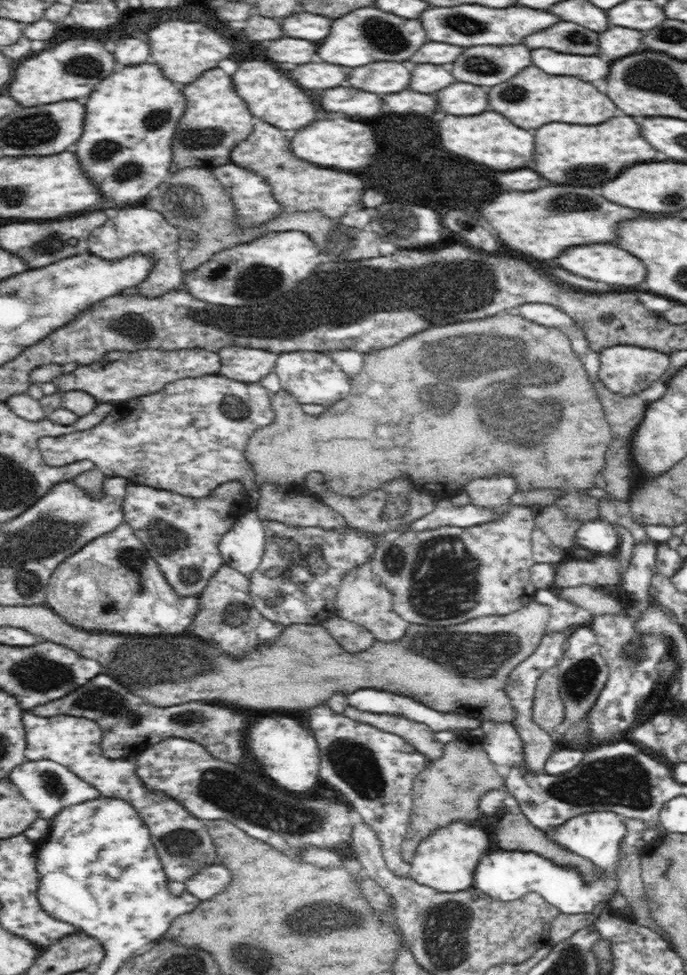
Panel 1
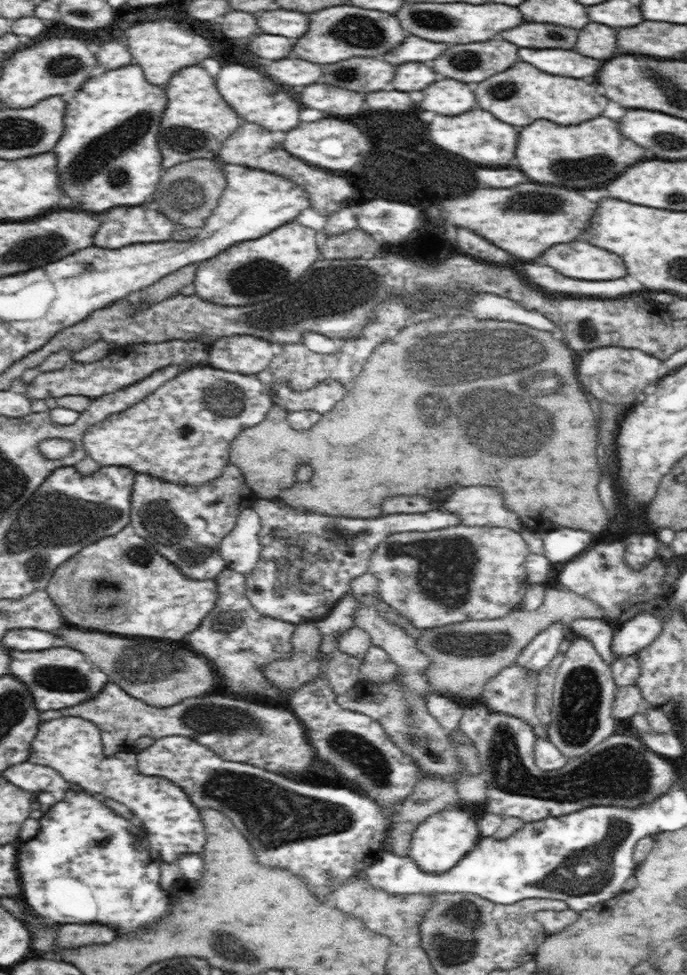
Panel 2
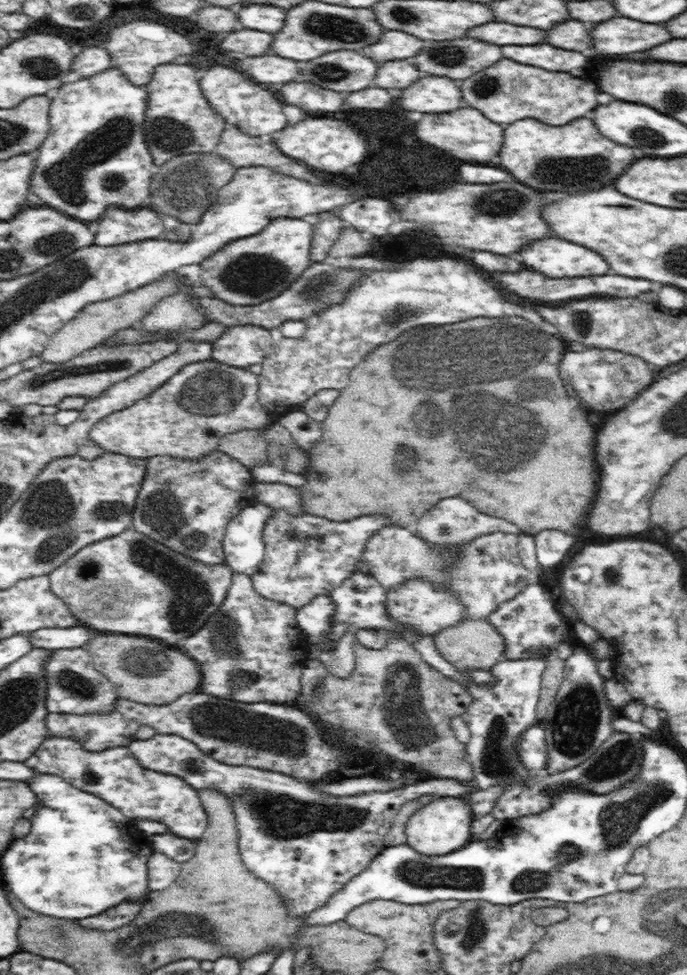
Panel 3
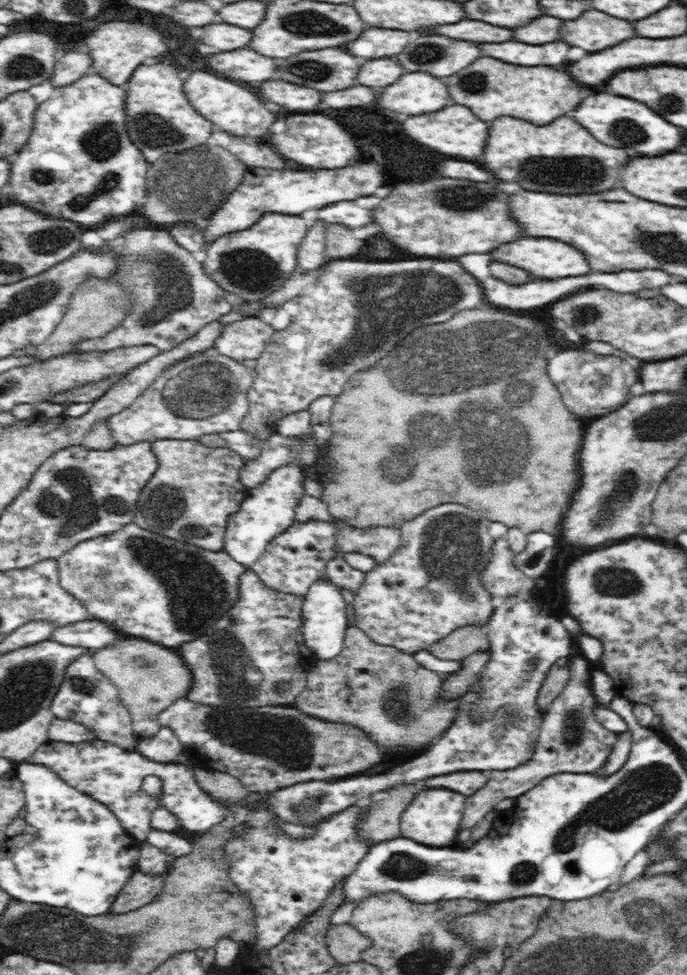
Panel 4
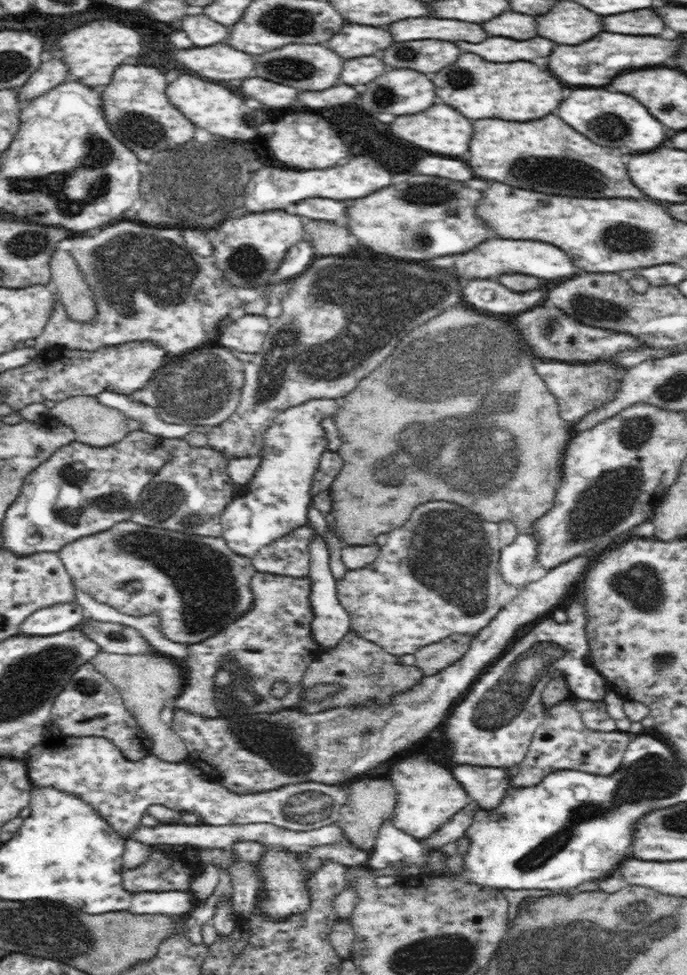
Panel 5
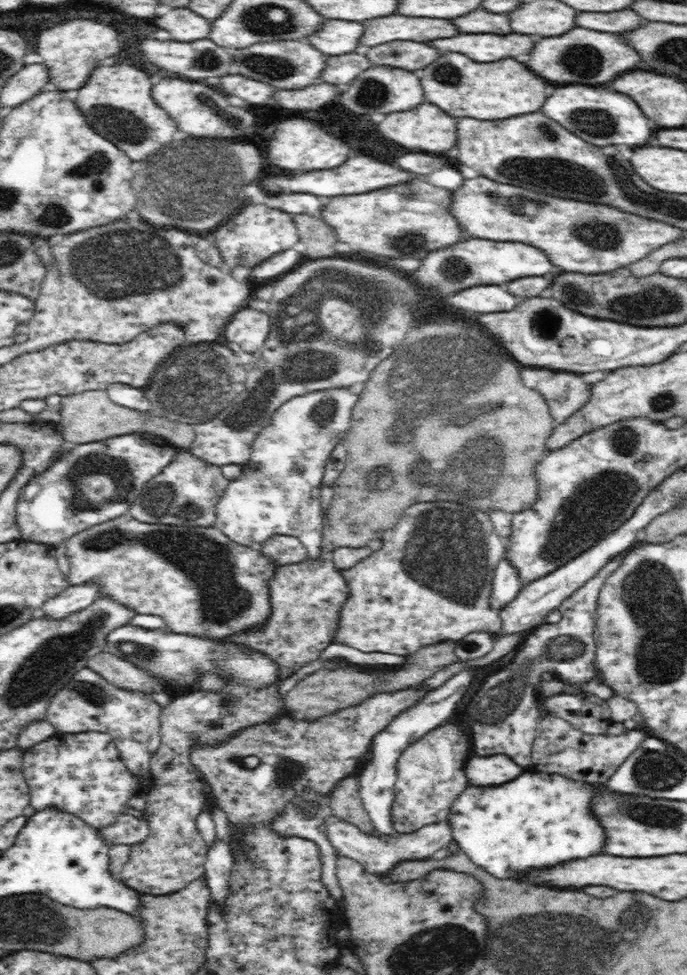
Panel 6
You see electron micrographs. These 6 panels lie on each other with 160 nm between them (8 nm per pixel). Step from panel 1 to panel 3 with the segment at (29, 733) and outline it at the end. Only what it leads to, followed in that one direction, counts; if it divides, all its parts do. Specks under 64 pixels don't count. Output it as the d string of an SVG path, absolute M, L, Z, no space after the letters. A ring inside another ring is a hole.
M50 736L36 749L36 754L23 764L36 773L47 772L59 776L82 792L96 795L120 810L132 823L137 820L164 822L172 835L193 842L205 831L207 814L198 791L179 776L140 767L128 746L95 752L82 748L80 742L71 736Z

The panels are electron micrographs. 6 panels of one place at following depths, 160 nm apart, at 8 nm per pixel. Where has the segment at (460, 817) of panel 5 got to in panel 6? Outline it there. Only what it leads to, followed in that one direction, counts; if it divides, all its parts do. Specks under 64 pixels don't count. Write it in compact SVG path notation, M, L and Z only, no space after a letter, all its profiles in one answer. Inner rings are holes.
M328 816L324 820L326 834L330 844L336 849L338 856L348 857L364 865L364 869L380 877L386 876L401 862L420 860L434 854L436 850L453 846L452 834L448 821L420 828L419 831L406 833L396 832L396 836L376 836L375 832L362 832L355 824L350 824L338 816Z

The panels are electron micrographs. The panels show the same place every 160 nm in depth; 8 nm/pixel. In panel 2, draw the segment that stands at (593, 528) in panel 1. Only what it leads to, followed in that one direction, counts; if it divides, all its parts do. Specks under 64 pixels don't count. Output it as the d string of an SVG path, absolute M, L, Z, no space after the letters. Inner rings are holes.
M567 526L542 532L542 554L550 564L568 562L580 552L589 549L594 542L591 530L571 529Z

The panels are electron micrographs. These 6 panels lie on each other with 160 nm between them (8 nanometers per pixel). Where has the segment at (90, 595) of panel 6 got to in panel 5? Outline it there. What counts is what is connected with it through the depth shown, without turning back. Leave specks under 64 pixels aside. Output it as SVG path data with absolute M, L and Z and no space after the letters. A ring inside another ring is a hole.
M75 599L72 602L52 604L52 606L36 610L27 620L24 620L19 627L19 633L51 636L71 630L85 620L84 609L79 606L78 599Z

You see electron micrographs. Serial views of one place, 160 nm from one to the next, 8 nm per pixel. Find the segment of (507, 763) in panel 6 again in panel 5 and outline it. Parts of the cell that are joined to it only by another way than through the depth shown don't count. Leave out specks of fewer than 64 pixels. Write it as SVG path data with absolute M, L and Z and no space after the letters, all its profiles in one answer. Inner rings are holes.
M454 768L453 778L464 787L472 802L480 804L484 810L492 810L503 800L504 793L511 786L508 769L490 768Z

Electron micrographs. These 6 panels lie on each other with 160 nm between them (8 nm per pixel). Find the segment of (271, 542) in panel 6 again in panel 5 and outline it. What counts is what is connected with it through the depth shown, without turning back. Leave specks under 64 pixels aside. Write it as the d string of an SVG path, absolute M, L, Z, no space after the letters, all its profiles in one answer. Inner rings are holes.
M309 524L292 529L292 532L260 548L251 557L253 567L270 575L293 576L296 579L309 576L308 544L311 544L312 536L315 536L315 531Z

